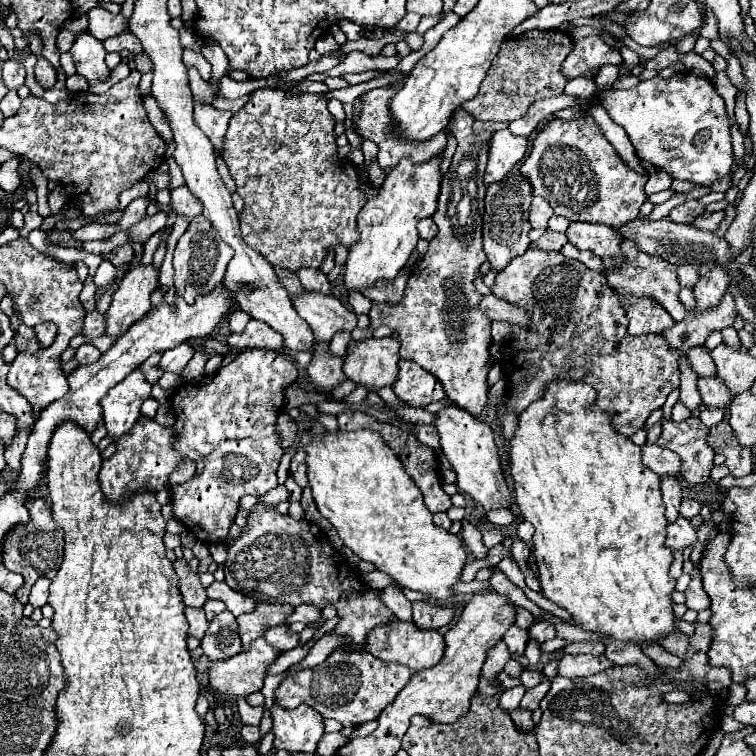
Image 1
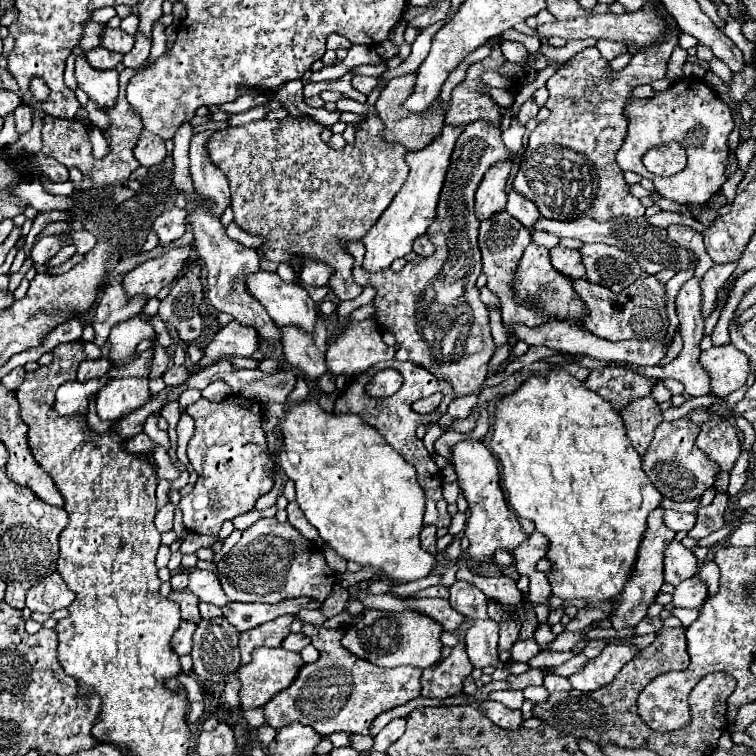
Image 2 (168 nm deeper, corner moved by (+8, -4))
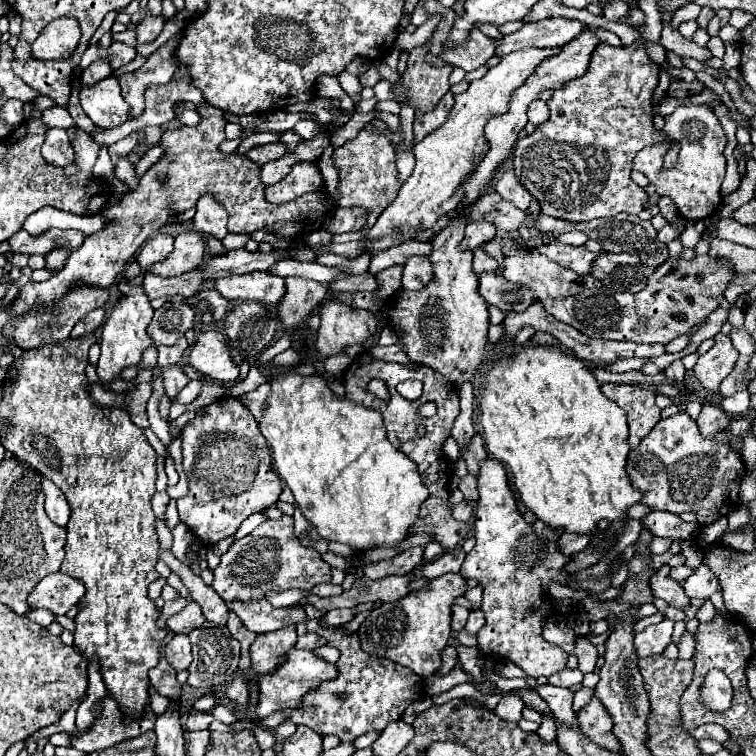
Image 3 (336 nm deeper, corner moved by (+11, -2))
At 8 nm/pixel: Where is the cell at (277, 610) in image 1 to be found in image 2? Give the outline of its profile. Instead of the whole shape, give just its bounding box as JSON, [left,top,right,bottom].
[240,616,294,664]

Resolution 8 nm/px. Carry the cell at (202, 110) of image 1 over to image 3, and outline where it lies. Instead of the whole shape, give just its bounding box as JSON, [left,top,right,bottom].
[193,194,227,240]

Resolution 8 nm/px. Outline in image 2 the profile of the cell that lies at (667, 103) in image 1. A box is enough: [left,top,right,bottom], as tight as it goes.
[616,78,734,204]

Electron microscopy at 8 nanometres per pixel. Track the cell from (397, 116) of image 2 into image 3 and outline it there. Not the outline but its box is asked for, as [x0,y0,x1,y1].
[393,38,453,112]

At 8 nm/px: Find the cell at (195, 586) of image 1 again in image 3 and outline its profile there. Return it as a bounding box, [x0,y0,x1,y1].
[167,602,205,634]

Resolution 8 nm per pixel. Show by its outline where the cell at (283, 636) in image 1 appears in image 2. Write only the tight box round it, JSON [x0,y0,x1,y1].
[282,632,310,652]

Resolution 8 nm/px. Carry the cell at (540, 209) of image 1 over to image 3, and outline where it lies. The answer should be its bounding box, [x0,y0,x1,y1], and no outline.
[495,170,531,210]

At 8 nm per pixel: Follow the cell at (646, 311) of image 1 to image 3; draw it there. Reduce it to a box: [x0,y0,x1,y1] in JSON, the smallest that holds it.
[503,244,735,344]

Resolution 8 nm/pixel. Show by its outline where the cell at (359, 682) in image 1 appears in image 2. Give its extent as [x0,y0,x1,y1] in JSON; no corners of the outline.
[264,624,420,736]

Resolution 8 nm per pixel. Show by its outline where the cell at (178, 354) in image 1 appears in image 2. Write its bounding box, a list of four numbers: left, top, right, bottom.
[162,366,188,386]

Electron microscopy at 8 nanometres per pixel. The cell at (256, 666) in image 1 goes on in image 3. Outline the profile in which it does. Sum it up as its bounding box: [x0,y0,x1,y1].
[257,650,337,718]

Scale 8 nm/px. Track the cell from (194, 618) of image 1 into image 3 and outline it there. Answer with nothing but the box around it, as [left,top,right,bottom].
[165,634,191,672]

